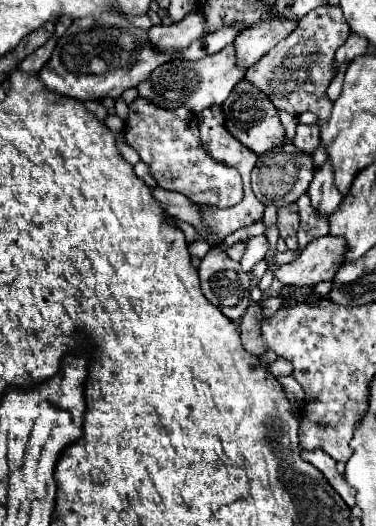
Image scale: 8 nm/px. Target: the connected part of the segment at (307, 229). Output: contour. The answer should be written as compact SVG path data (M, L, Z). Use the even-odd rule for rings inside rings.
M303 193L297 199L297 205L299 205L299 215L301 215L301 225L299 225L297 239L299 239L299 247L303 249L313 239L317 239L321 235L327 235L329 233L329 225L327 225L327 219L321 217L321 213L317 213L311 207L311 201L309 201L307 193Z

